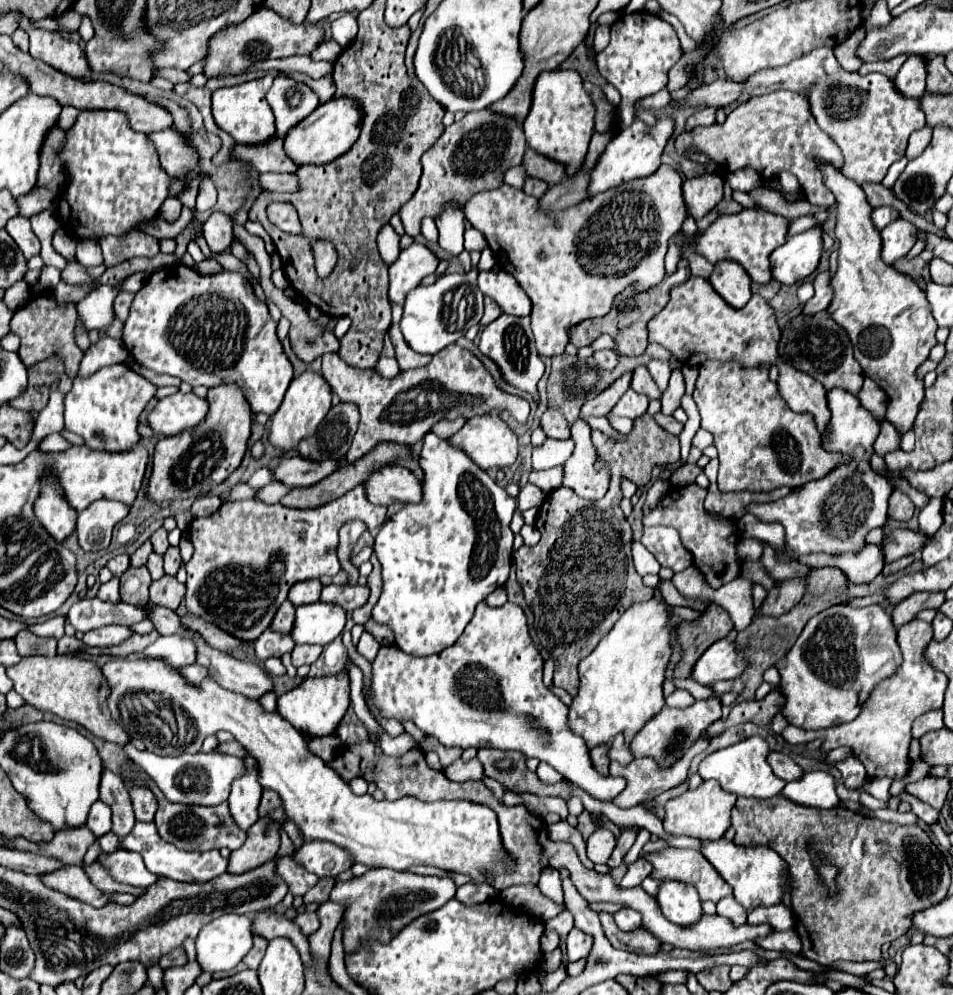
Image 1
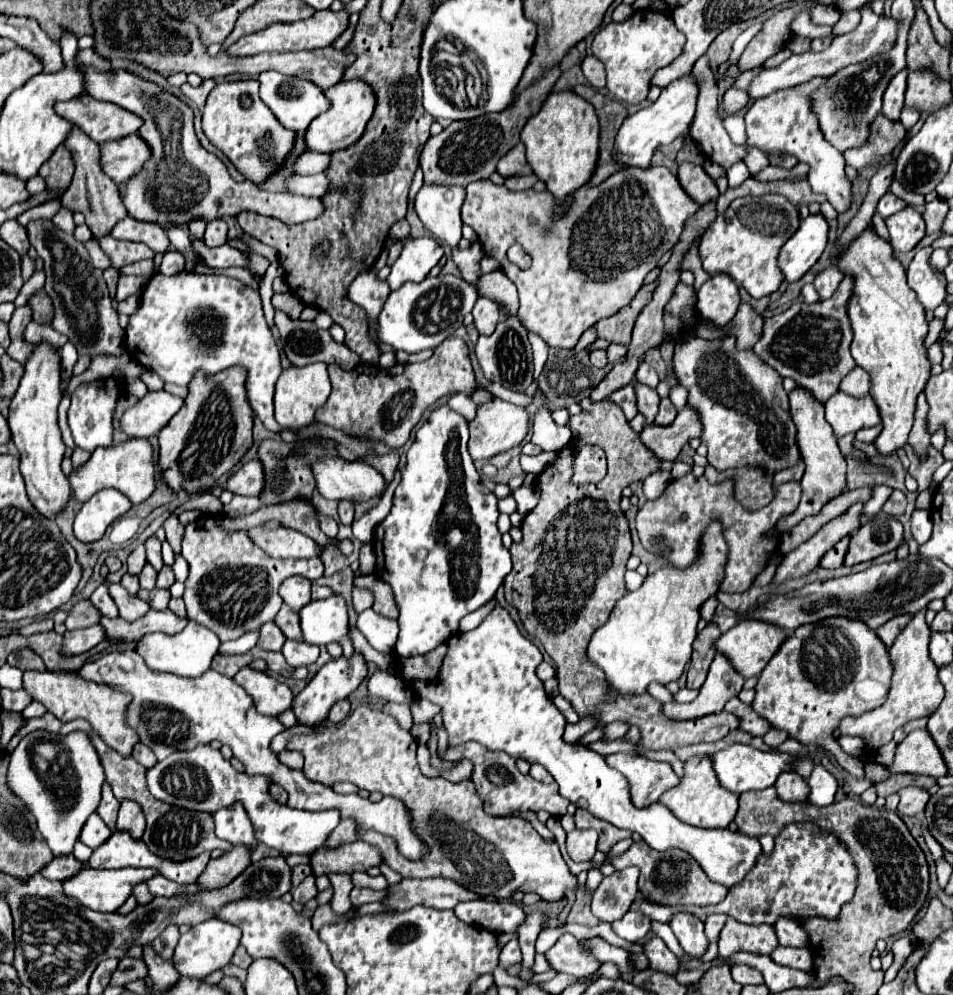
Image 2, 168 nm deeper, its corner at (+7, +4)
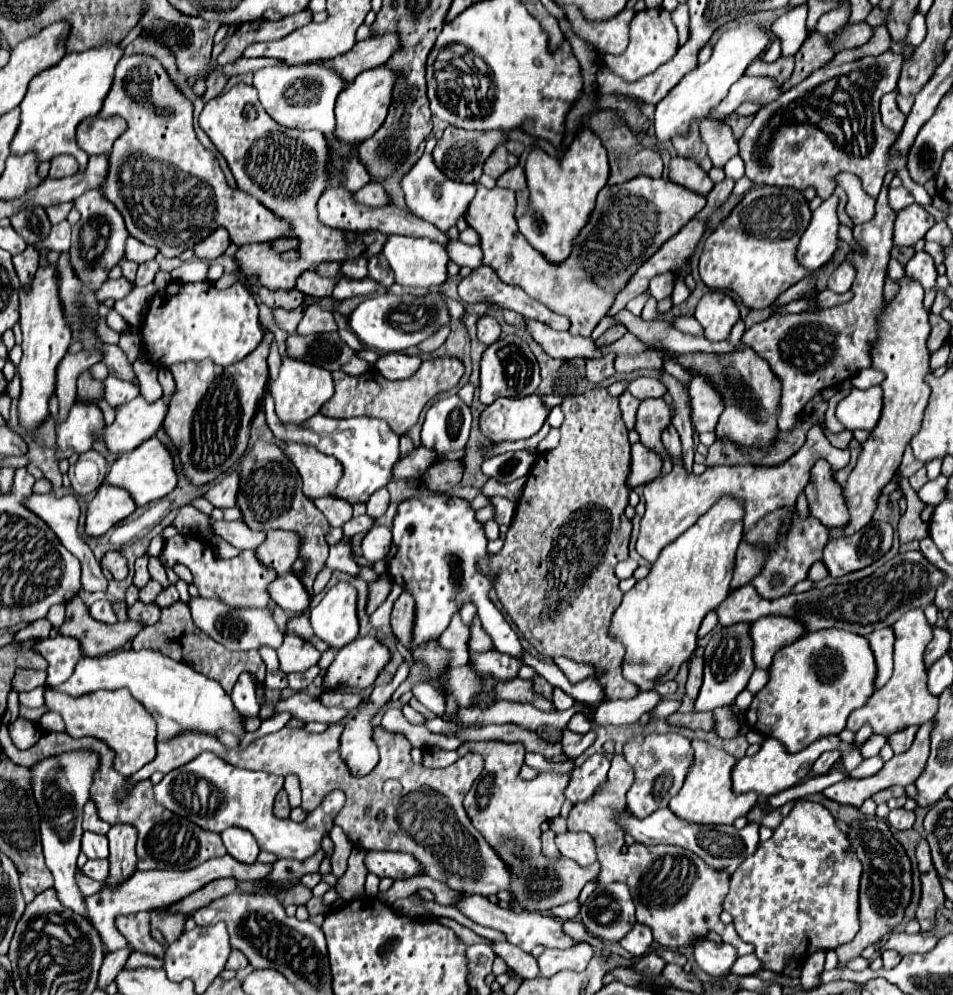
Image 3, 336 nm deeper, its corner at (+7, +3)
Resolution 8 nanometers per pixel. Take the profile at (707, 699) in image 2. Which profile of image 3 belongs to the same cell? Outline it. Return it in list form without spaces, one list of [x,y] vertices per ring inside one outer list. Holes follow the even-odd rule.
[[[737,623],[723,629],[715,629],[705,647],[705,677],[695,701],[695,711],[713,711],[717,707],[731,705],[735,697],[747,687],[751,673],[755,671],[753,663],[753,641],[749,639],[749,623]]]

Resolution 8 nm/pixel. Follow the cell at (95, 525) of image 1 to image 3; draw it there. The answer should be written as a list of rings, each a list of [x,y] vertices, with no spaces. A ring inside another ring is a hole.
[[[103,483],[87,507],[85,533],[89,537],[105,535],[113,525],[127,519],[135,509],[137,503],[125,489]]]

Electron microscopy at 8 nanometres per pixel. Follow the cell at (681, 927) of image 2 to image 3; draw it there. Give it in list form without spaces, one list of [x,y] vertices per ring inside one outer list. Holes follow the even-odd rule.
[[[697,941],[693,947],[697,965],[711,977],[725,977],[731,973],[731,967],[737,959],[737,949],[727,943]]]

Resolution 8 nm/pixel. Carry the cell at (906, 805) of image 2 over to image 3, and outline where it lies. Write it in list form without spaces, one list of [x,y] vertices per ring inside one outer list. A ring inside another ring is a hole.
[[[903,807],[893,809],[893,811],[889,813],[887,823],[889,823],[889,827],[899,829],[899,831],[911,829],[911,827],[913,827],[913,823],[915,823],[915,813],[913,813],[913,811],[905,811]]]

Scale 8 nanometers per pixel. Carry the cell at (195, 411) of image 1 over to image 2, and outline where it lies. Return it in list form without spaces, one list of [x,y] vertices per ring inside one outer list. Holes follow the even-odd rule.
[[[165,390],[149,392],[133,408],[123,414],[123,432],[131,438],[149,438],[157,434],[185,404],[183,398]]]

